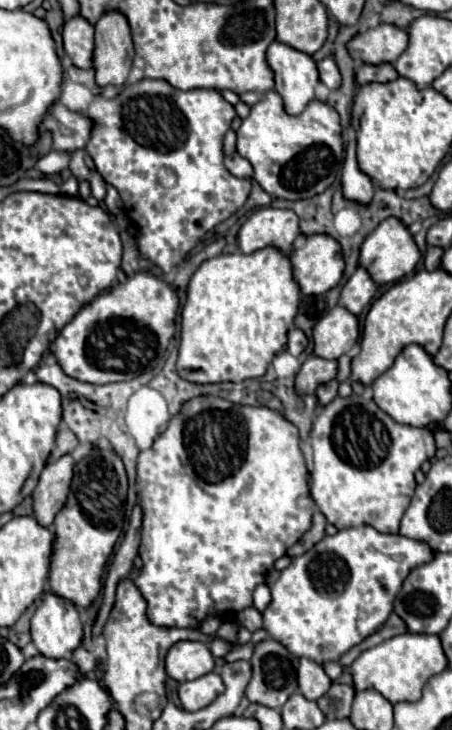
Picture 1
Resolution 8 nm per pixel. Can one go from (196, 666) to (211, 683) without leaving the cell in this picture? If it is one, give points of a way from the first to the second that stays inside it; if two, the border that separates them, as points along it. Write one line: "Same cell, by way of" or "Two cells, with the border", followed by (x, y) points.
Two cells, with the border (178, 684), (184, 683), (185, 681), (194, 681), (195, 679), (203, 677), (203, 675), (207, 675), (207, 673), (212, 673), (216, 670)

